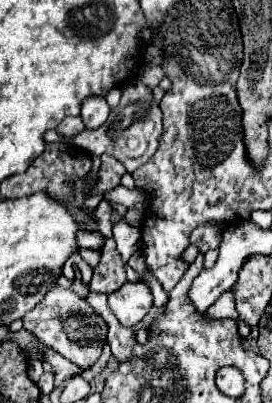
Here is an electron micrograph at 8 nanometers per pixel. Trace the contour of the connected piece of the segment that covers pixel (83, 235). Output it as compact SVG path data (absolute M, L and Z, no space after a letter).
M79 232L79 246L81 248L91 248L91 250L101 250L105 244L105 236L99 232Z

